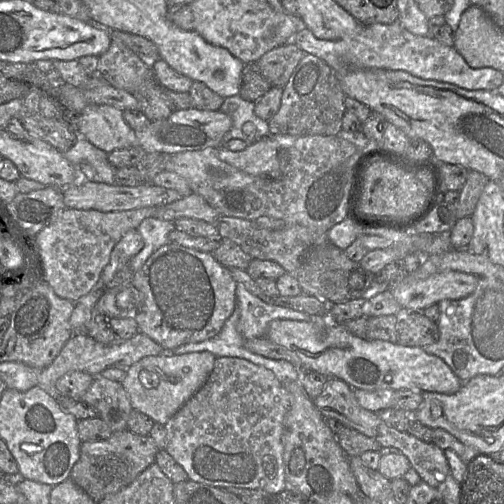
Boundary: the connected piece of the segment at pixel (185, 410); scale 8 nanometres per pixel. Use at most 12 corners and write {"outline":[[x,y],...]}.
{"outline":[[216,357],[165,423],[164,450],[208,486],[286,487],[291,397]]}

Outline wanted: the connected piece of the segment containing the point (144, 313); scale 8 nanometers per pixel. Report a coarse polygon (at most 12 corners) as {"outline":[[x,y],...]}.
{"outline":[[169,242],[134,272],[138,331],[170,352],[216,336],[230,269]]}

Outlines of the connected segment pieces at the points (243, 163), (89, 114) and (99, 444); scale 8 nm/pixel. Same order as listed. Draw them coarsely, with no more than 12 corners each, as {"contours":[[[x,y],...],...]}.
{"contours":[[[271,137],[242,151],[218,148],[221,161],[253,176],[280,176]],[[90,104],[71,117],[106,153],[136,145],[123,111]],[[128,429],[82,442],[70,479],[98,503],[155,462]]]}

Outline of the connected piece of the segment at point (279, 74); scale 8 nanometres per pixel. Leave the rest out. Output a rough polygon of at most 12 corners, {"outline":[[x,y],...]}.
{"outline":[[289,41],[254,64],[272,87],[283,88],[303,55]]}

